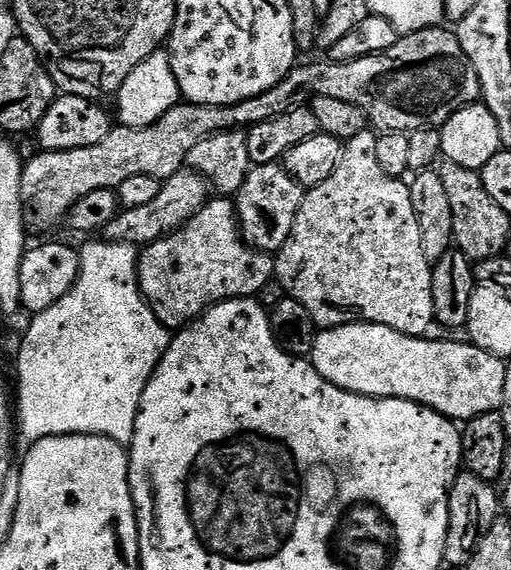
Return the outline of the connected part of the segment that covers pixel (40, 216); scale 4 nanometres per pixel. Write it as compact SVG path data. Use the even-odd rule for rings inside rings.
M444 26L401 35L390 50L382 50L377 56L323 63L301 63L290 69L278 86L270 86L270 90L237 104L202 106L181 102L145 128L109 127L106 138L94 142L94 146L65 152L37 151L37 156L25 163L22 174L25 209L31 219L33 216L44 224L56 224L67 217L83 196L99 188L116 190L126 178L135 176L169 180L187 165L190 150L208 136L270 122L278 114L307 105L313 96L338 98L338 102L358 106L373 129L407 133L419 128L439 129L459 108L481 99L480 79L470 58L466 58L455 31L447 32Z

